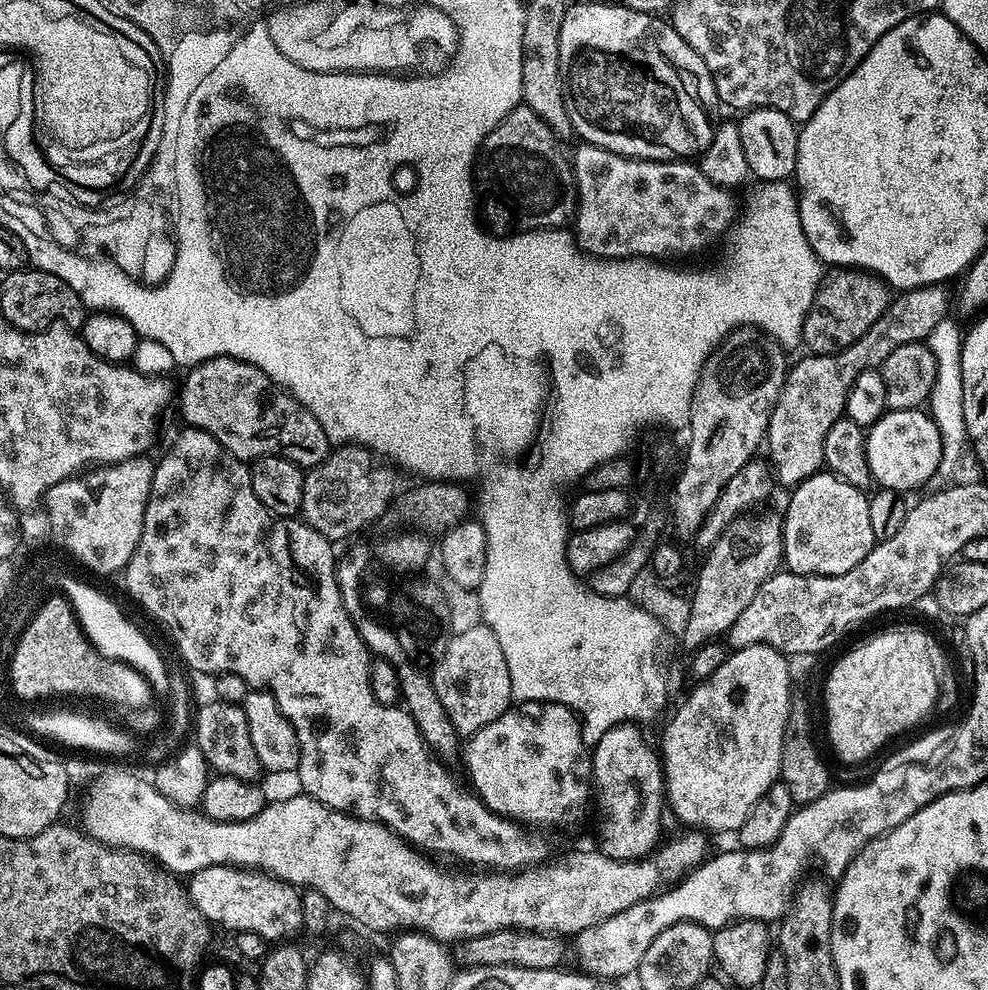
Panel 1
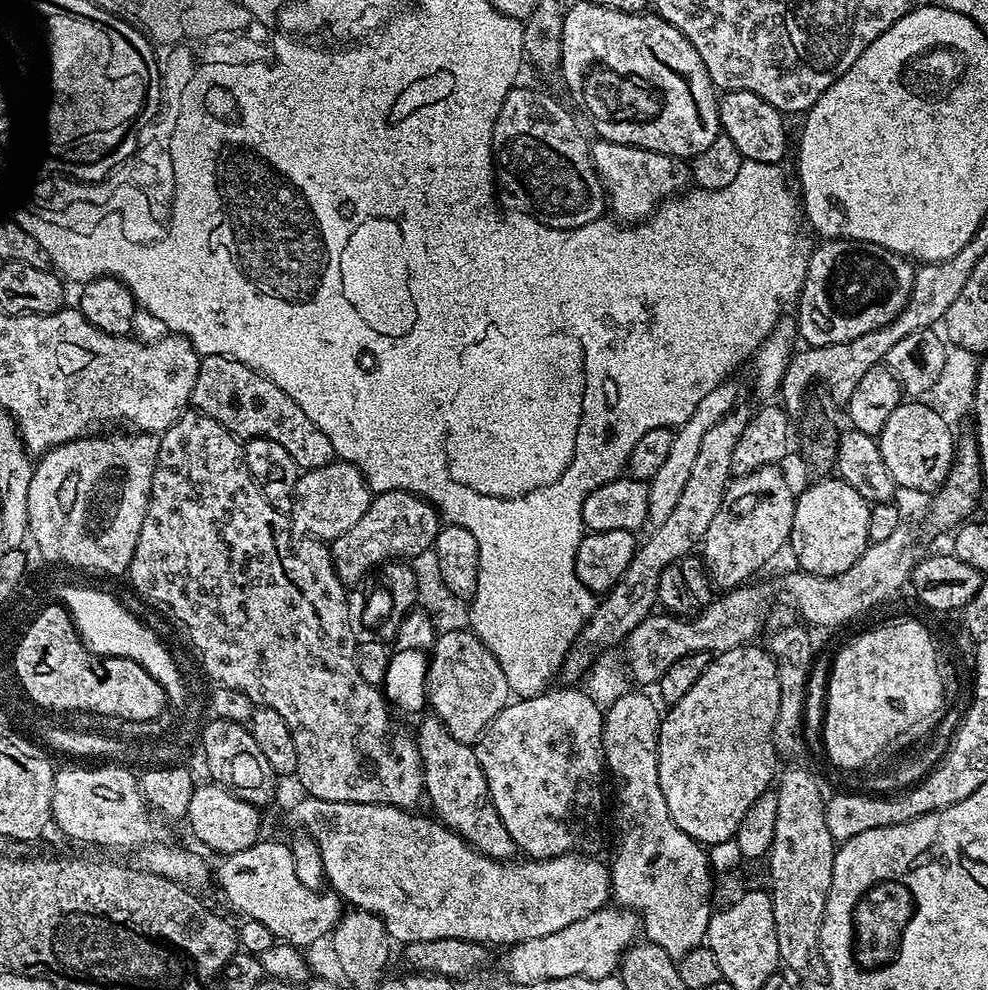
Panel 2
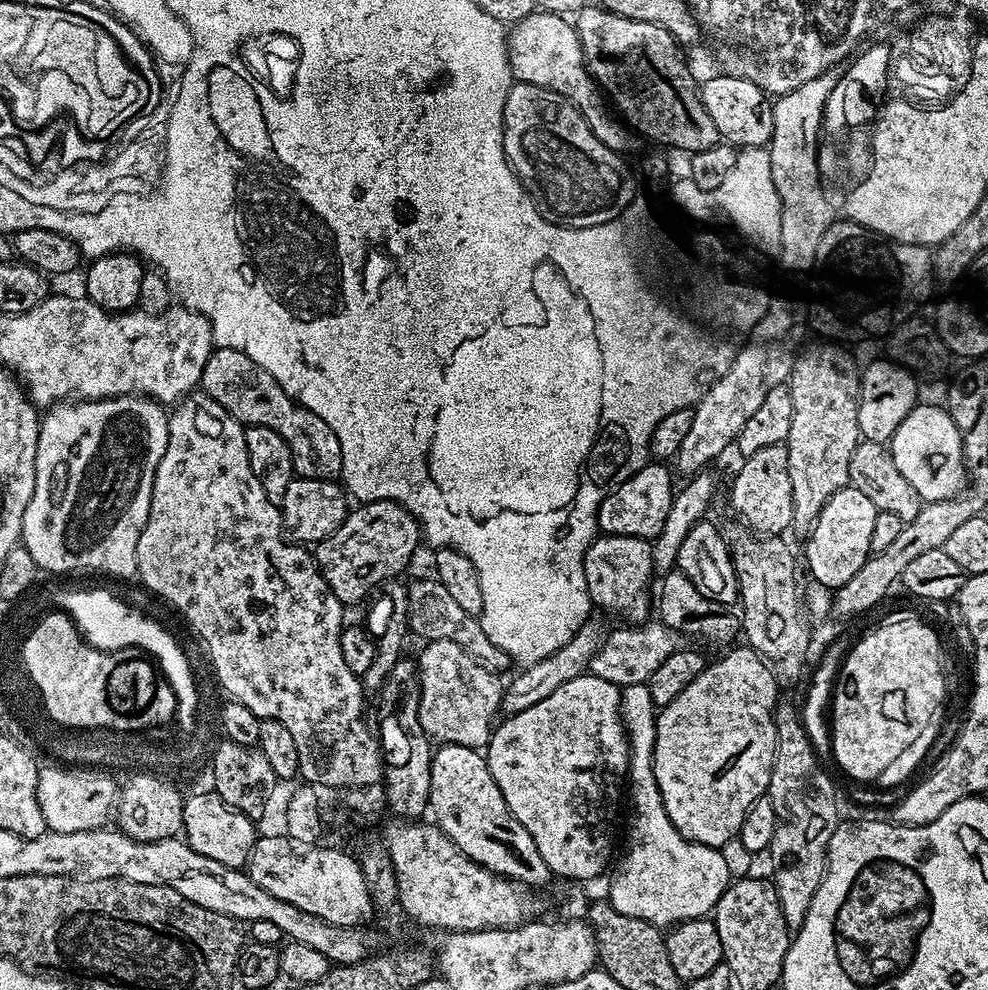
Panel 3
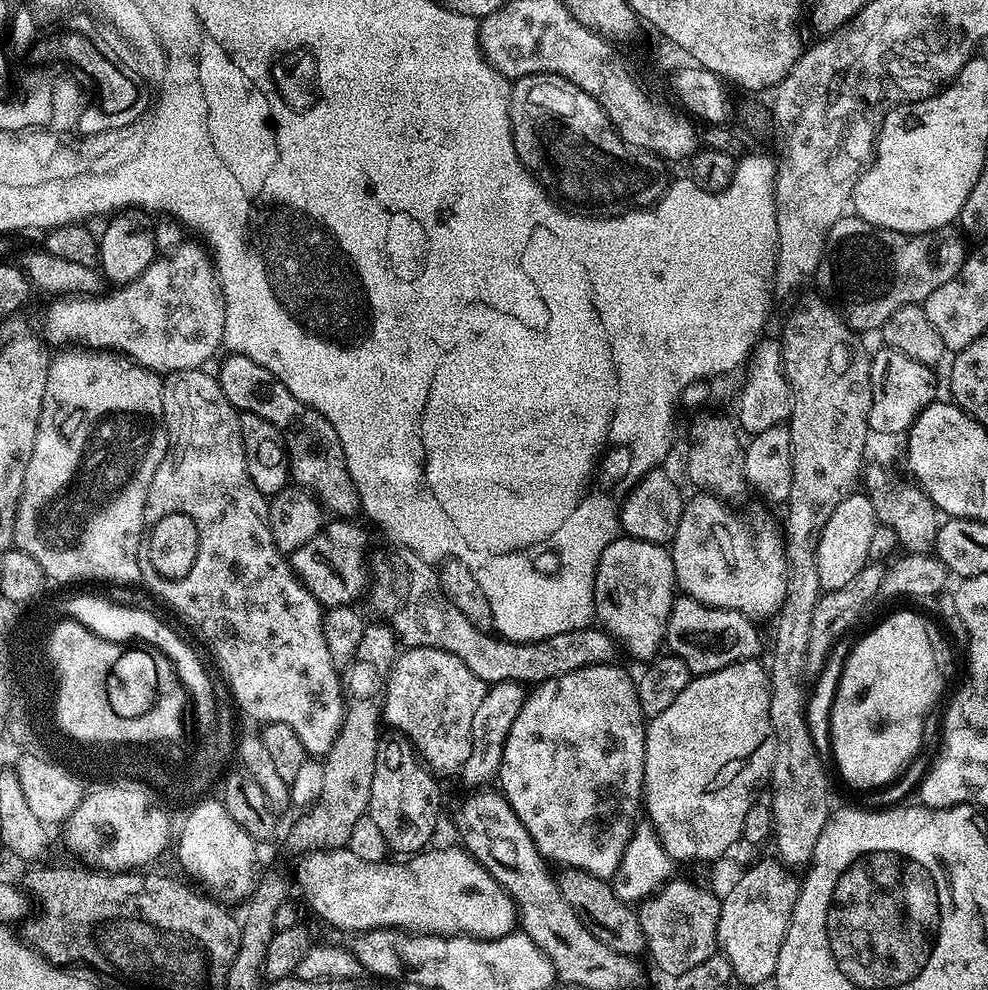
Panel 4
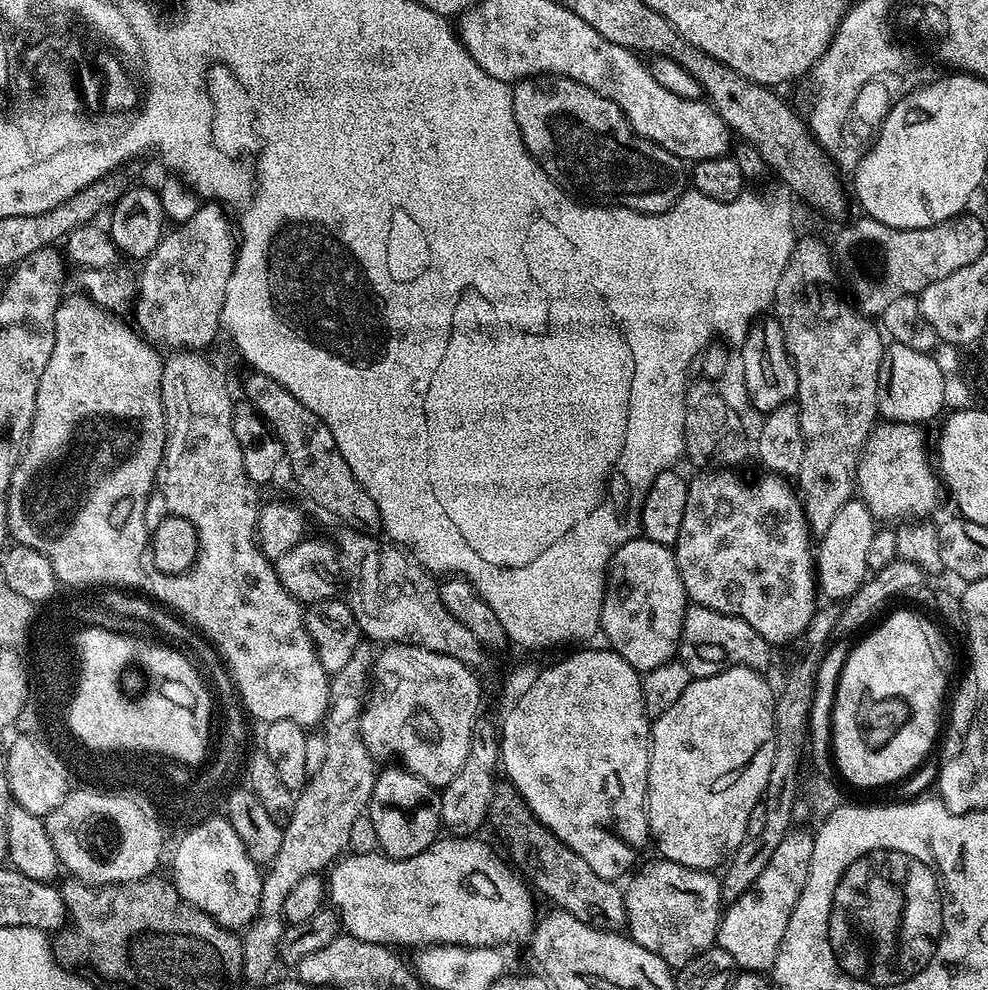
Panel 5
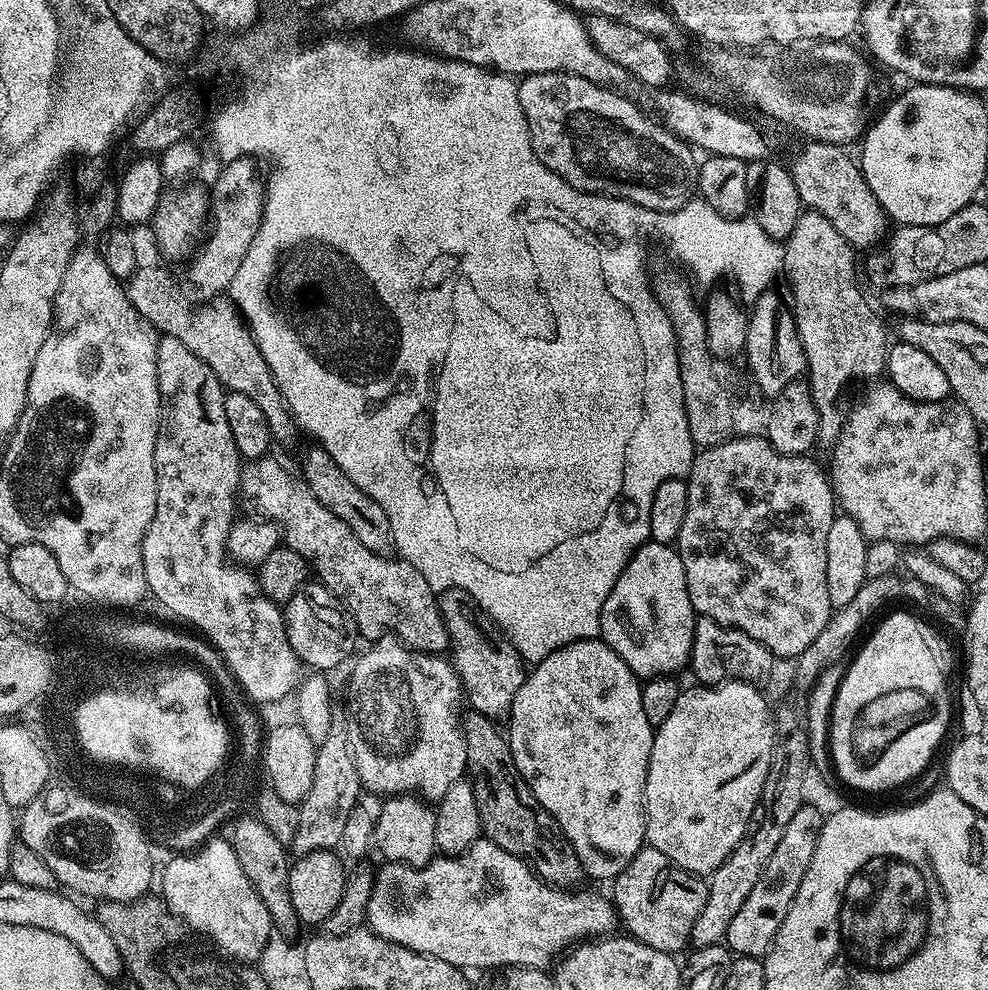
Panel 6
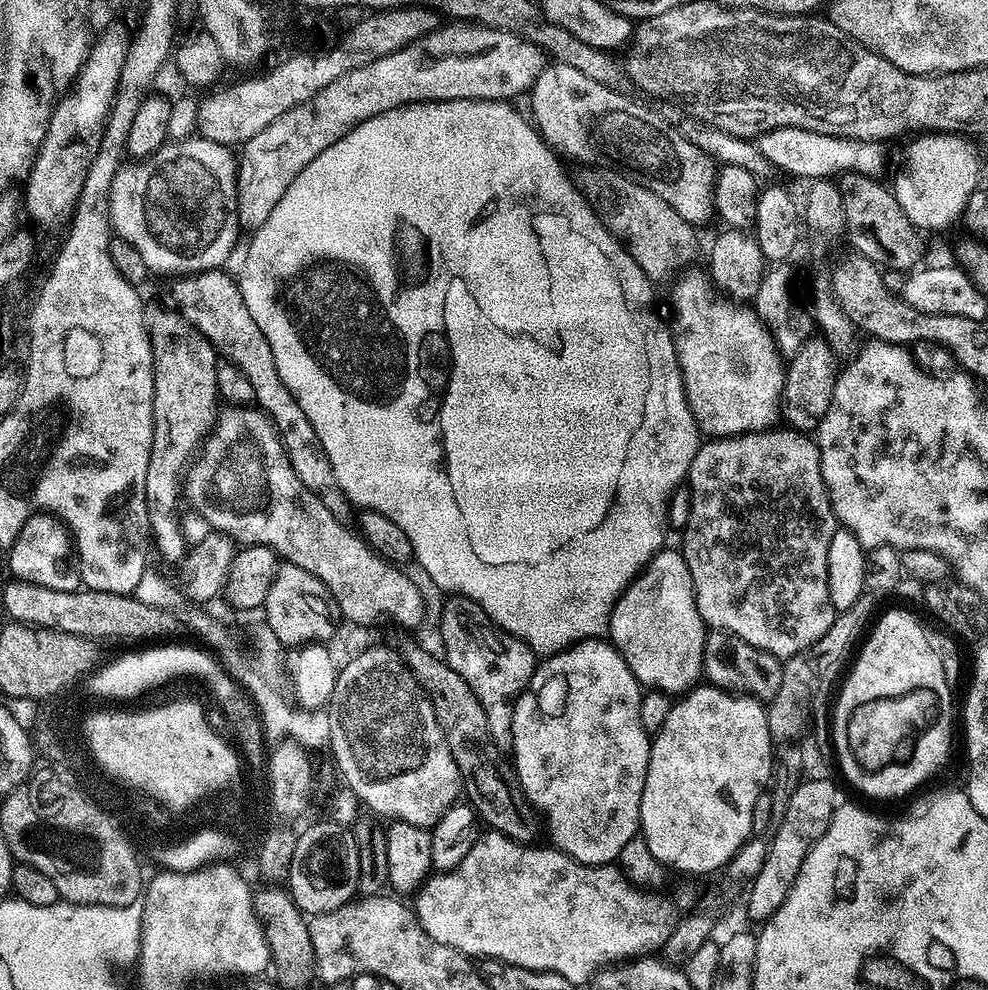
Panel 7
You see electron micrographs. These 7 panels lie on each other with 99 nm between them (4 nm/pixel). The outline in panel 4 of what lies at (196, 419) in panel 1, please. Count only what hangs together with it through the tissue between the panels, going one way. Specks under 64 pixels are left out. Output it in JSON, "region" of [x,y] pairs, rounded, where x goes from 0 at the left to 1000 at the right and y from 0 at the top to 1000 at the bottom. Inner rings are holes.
{"region":[[[231,358],[228,361],[221,375],[225,398],[229,398],[231,405],[243,416],[262,418],[269,422],[269,426],[277,426],[277,430],[281,430],[291,456],[295,484],[303,492],[311,493],[337,522],[359,522],[359,517],[365,516],[364,504],[350,471],[350,459],[346,455],[342,434],[338,434],[322,414],[298,402],[298,398],[294,398],[294,394],[289,394],[273,374],[269,374],[269,370],[261,370],[261,366],[248,360]]]}

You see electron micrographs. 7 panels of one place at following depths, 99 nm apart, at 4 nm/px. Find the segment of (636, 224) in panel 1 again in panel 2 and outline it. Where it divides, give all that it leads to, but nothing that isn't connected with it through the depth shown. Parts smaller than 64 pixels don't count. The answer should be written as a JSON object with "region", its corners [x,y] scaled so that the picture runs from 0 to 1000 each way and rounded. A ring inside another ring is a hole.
{"region":[[[606,139],[598,142],[597,153],[599,168],[607,178],[617,214],[620,214],[618,217],[624,223],[651,224],[671,207],[674,200],[683,199],[693,189],[692,182],[684,171],[685,163],[679,158]]]}

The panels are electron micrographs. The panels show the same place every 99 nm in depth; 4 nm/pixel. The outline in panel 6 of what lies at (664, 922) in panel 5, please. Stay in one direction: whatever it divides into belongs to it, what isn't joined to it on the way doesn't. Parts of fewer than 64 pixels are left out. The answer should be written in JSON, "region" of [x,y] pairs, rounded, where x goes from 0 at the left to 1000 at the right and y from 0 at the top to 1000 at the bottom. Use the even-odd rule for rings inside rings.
{"region":[[[658,855],[650,856],[642,867],[638,867],[638,875],[623,884],[618,890],[617,908],[623,915],[627,932],[632,933],[631,940],[642,949],[648,949],[654,956],[662,956],[662,960],[670,960],[677,964],[688,964],[693,957],[697,957],[702,939],[702,931],[706,931],[706,923],[711,923],[711,915],[715,915],[717,906],[716,892],[702,881],[690,879],[670,859],[662,859]]]}

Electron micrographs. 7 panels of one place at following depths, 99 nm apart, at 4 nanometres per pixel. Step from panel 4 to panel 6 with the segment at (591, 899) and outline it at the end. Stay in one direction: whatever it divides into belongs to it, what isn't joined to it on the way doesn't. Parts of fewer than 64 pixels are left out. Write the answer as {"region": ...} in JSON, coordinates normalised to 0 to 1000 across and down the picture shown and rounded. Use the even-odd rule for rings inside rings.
{"region":[[[475,718],[473,722],[468,727],[474,767],[472,784],[478,790],[480,806],[484,810],[489,843],[508,855],[508,859],[528,867],[551,892],[563,897],[582,898],[586,894],[583,892],[592,888],[591,876],[563,827],[545,810],[545,806],[540,806],[536,794],[528,786],[514,757],[513,742],[502,736],[503,728],[495,727],[488,720]]]}

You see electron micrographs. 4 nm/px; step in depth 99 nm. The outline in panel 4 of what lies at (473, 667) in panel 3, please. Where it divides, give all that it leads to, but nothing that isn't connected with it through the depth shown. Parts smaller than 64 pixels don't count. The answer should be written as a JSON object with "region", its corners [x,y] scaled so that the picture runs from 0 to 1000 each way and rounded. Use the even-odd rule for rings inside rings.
{"region":[[[409,655],[401,664],[401,671],[393,686],[393,700],[389,706],[388,726],[405,737],[404,742],[416,749],[426,769],[438,781],[462,780],[469,777],[472,766],[476,766],[476,733],[480,720],[488,710],[492,698],[489,687],[473,675],[472,669],[460,665],[457,659],[438,655]]]}

